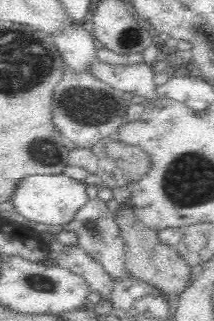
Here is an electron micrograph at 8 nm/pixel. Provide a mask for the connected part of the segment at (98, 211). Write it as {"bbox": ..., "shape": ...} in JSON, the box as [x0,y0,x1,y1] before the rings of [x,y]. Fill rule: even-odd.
{"bbox":[66,172,124,278],"shape":[[[96,172],[89,173],[83,180],[89,187],[91,187],[93,196],[80,209],[80,213],[75,217],[75,221],[71,221],[66,228],[67,231],[75,231],[79,235],[79,244],[83,249],[87,250],[91,256],[103,262],[105,271],[109,272],[111,276],[116,278],[122,274],[122,267],[124,266],[124,239],[121,235],[121,228],[117,223],[116,215],[112,214],[107,206],[107,202],[99,198],[98,191],[106,187],[105,180],[101,178]]]}

